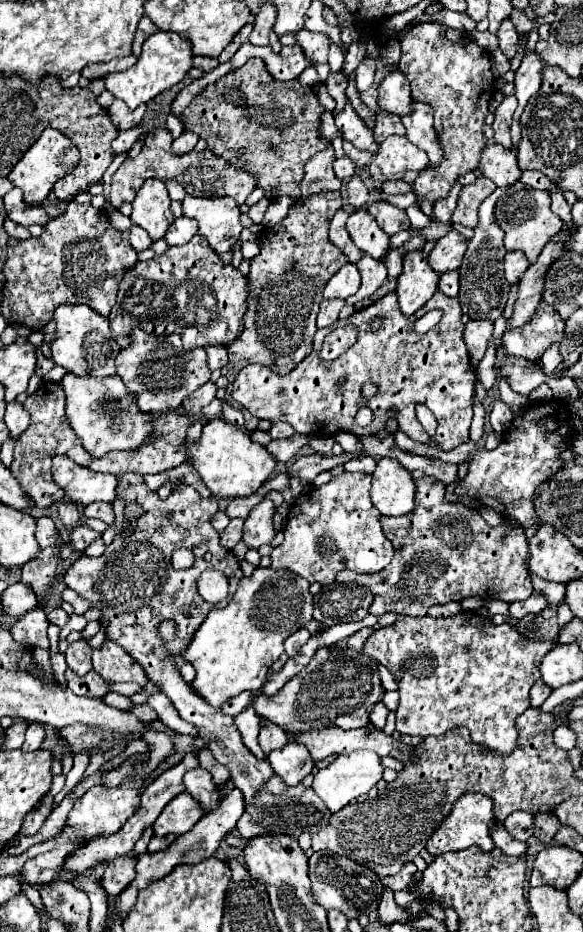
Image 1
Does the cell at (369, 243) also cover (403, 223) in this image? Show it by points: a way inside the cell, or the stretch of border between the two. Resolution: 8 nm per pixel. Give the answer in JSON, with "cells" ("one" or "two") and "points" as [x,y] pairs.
{"cells":"two","points":[[367,206],[368,213],[371,213],[376,218],[380,229],[390,237]]}

